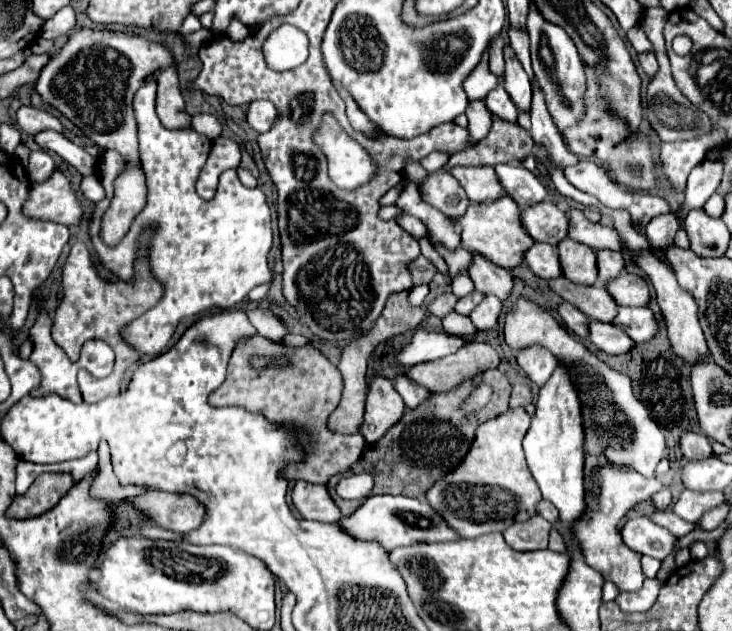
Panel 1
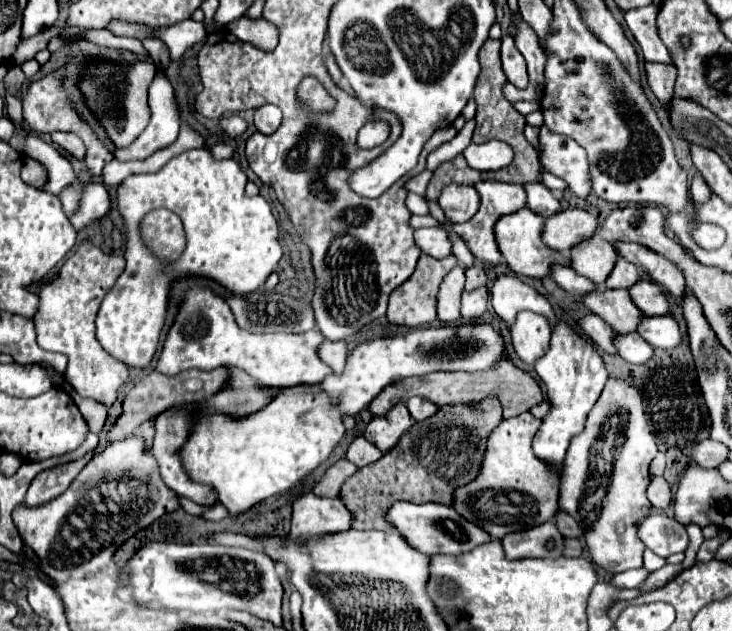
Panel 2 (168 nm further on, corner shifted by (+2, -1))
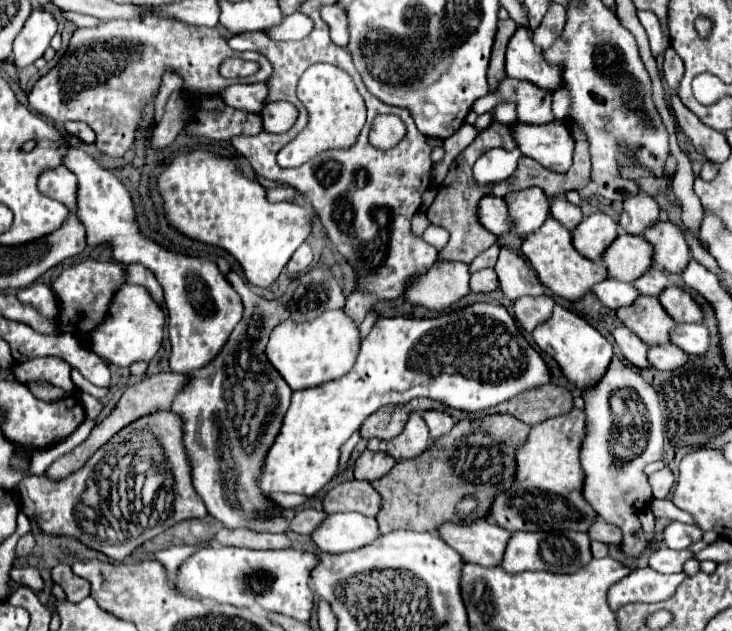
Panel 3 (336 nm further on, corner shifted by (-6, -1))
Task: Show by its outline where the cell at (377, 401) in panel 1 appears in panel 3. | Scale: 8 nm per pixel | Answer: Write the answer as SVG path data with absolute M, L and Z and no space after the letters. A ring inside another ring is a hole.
M411 413L403 433L391 441L381 441L381 439L369 439L367 449L371 451L383 451L391 455L393 459L415 459L423 451L427 451L431 439L429 439L429 429L427 423L423 421L421 413Z

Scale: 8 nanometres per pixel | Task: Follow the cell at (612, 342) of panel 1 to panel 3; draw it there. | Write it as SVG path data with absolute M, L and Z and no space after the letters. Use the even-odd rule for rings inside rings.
M673 343L649 347L649 361L659 371L675 371L675 369L683 367L683 363L687 363L687 359L689 359L687 353L681 351L679 347L675 347Z

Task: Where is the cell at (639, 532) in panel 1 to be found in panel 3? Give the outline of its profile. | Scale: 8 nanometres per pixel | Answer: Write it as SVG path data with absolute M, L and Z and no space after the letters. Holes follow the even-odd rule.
M671 521L665 527L665 545L669 549L687 549L689 545L701 541L703 531L693 525L685 525L679 521Z

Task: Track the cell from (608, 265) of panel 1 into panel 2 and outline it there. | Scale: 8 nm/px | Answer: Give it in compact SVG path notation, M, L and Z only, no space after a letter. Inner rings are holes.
M619 257L619 263L615 263L615 267L613 267L611 275L607 277L605 285L607 285L609 289L629 289L629 287L635 285L639 279L641 279L639 269L637 269L633 263L629 263L629 261L625 261L625 259Z

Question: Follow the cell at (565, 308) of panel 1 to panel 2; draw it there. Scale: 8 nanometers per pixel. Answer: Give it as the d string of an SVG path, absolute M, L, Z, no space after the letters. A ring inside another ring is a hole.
M589 313L589 315L581 317L581 319L577 321L577 325L579 325L581 333L583 333L597 349L601 349L601 351L605 351L605 353L617 353L615 347L613 347L613 343L611 343L613 329L611 329L601 317Z

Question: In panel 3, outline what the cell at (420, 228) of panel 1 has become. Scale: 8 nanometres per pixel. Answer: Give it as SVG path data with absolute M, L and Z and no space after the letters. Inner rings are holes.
M429 225L429 227L425 229L425 233L423 233L423 239L425 239L429 245L433 245L437 251L441 251L441 249L447 245L447 241L449 241L449 233L443 231L443 227Z

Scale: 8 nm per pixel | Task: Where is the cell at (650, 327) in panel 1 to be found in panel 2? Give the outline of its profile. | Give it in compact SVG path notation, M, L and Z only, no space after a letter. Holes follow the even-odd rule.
M659 315L659 317L643 317L643 323L639 323L637 333L647 339L653 347L659 349L671 349L681 343L681 333L677 327L677 321L671 315Z

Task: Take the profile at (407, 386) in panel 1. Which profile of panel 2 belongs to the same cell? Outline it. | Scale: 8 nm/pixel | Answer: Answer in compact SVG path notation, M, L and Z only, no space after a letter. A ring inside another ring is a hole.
M419 397L409 399L405 405L407 405L407 409L411 411L413 419L417 419L417 421L423 421L423 419L431 417L431 415L437 411L437 407L435 407L431 401L427 401L427 399L419 399Z

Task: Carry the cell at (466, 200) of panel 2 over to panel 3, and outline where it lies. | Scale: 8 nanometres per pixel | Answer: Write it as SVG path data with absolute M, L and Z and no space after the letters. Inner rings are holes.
M487 195L479 203L479 219L481 223L495 235L505 235L511 231L511 217L507 203L499 197Z

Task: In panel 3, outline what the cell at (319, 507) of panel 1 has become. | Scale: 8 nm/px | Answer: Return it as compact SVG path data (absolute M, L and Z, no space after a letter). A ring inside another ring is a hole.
M335 513L329 515L311 537L321 551L345 553L373 543L379 535L381 533L375 519L359 513Z

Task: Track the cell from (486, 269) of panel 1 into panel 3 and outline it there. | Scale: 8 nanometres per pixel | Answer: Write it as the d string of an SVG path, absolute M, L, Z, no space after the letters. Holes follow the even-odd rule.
M539 187L509 193L505 197L511 219L515 221L517 235L529 235L537 231L549 217L549 197Z

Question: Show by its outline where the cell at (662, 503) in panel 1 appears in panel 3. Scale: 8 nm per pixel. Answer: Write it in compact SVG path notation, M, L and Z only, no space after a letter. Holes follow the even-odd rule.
M665 467L665 469L649 475L649 483L653 487L653 497L655 499L665 499L667 493L671 491L671 487L673 487L673 473L671 473L671 469Z

